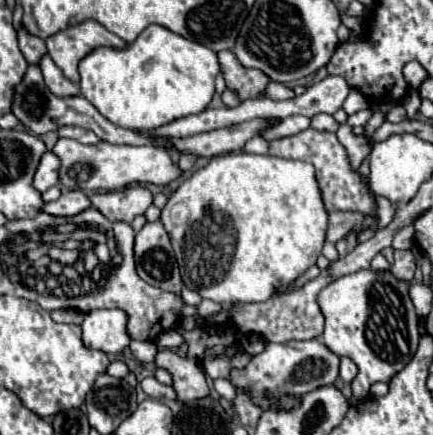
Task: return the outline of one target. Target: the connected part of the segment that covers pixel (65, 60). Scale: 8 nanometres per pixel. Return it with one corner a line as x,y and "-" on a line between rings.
86,20
50,36
46,40
46,46
48,46
48,56
54,58
56,66
64,72
64,76
74,84
78,84
80,80
78,62
86,54
90,54
94,48
100,48
100,46
124,50
126,42
116,34
108,32
96,20

